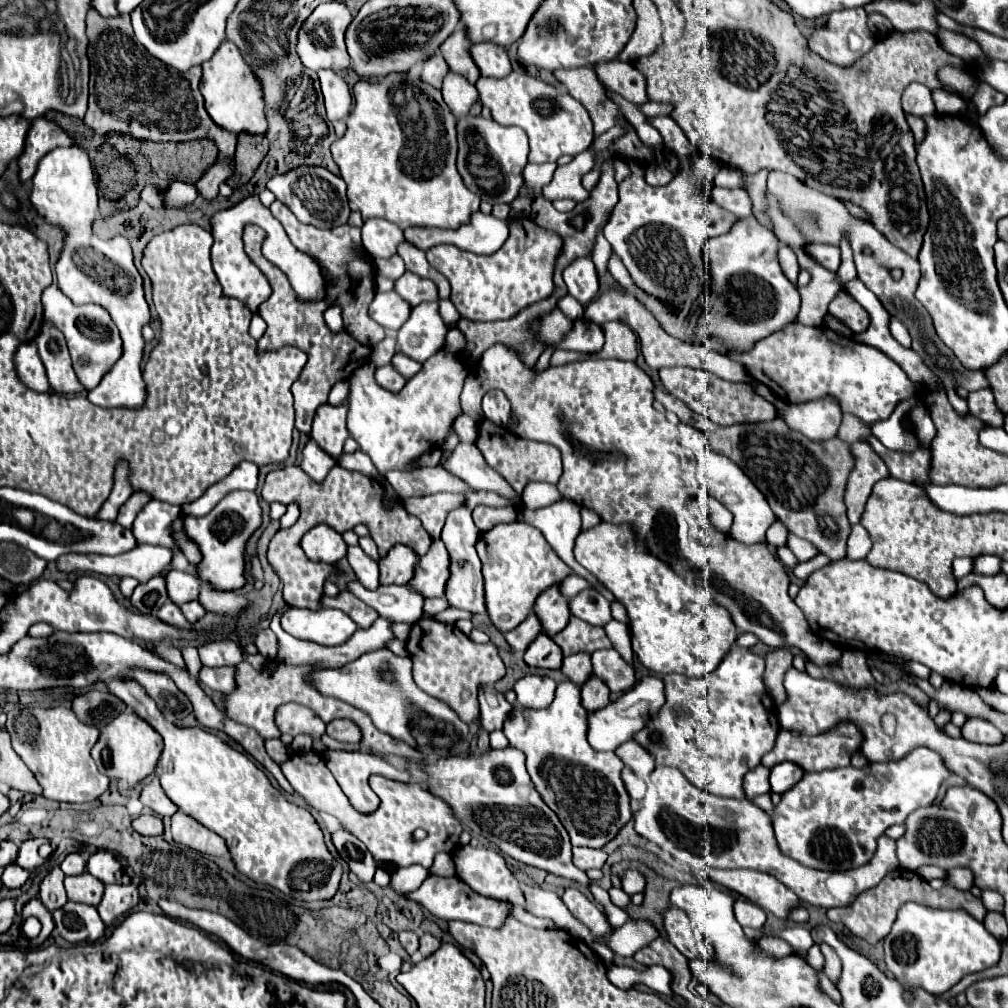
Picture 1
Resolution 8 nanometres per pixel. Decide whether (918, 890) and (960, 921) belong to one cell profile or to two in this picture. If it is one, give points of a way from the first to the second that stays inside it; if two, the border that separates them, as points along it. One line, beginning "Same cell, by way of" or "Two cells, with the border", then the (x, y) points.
Two cells, with the border (894, 922), (896, 921), (898, 910), (908, 902), (920, 903), (921, 905), (931, 907), (931, 909), (963, 910), (977, 921), (983, 922)

